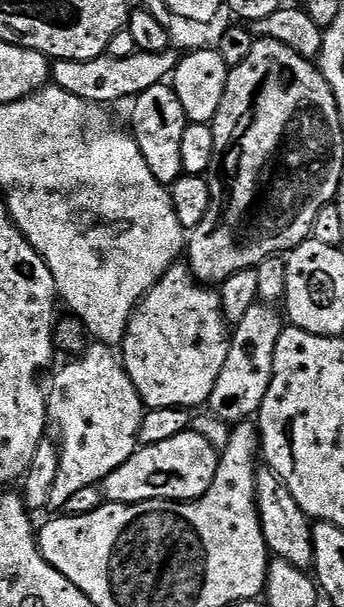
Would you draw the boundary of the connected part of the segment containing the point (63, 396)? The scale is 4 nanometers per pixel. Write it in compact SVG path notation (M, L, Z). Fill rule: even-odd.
M92 343L77 356L77 361L64 365L56 373L52 381L52 393L47 394L49 414L54 415L54 425L60 428L64 436L64 445L59 446L60 466L58 475L54 479L54 487L50 491L49 506L56 511L63 510L64 504L70 499L70 495L82 491L82 487L100 485L112 472L126 459L130 459L136 453L140 439L140 428L144 422L146 406L144 400L138 395L130 375L124 370L124 362L121 354L111 345Z

